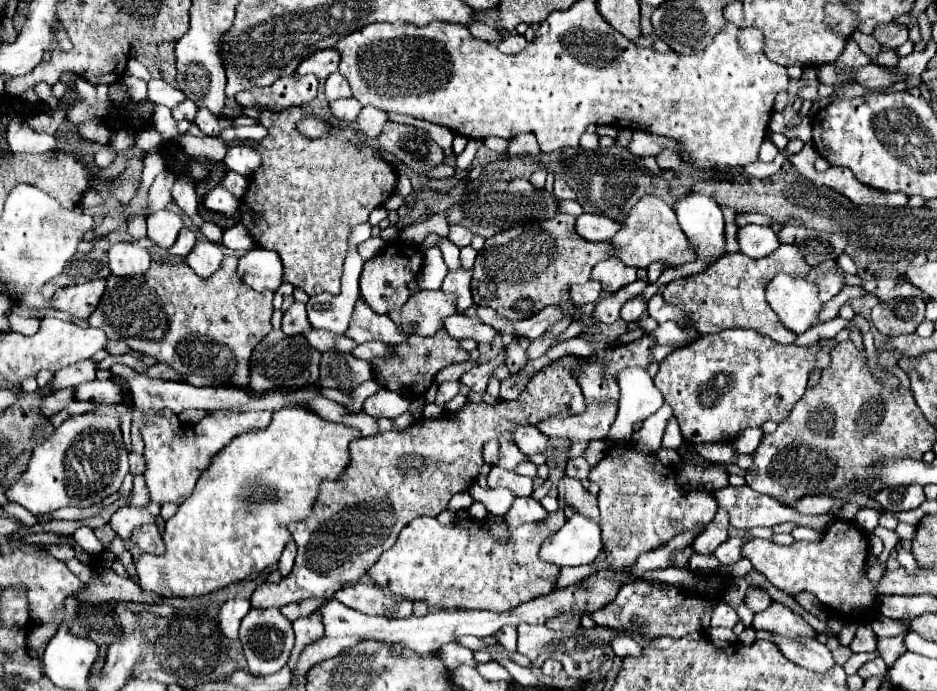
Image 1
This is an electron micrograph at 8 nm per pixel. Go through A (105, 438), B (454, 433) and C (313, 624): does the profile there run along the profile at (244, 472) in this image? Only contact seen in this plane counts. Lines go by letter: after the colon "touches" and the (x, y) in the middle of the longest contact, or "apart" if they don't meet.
A: apart
B: touches (320, 485)
C: apart

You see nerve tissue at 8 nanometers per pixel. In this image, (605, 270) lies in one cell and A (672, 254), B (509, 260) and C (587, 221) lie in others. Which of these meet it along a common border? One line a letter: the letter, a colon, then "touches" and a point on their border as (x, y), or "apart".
A: touches (625, 263)
B: touches (597, 262)
C: apart

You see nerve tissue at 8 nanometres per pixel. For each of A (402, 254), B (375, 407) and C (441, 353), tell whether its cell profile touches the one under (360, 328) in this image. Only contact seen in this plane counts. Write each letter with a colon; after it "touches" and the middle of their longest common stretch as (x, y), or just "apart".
A: touches (373, 309)
B: apart
C: touches (401, 343)

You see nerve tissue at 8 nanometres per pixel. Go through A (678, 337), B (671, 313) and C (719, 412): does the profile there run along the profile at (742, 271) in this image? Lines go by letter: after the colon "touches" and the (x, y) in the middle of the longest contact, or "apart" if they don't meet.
A: touches (695, 329)
B: touches (677, 306)
C: touches (751, 329)

